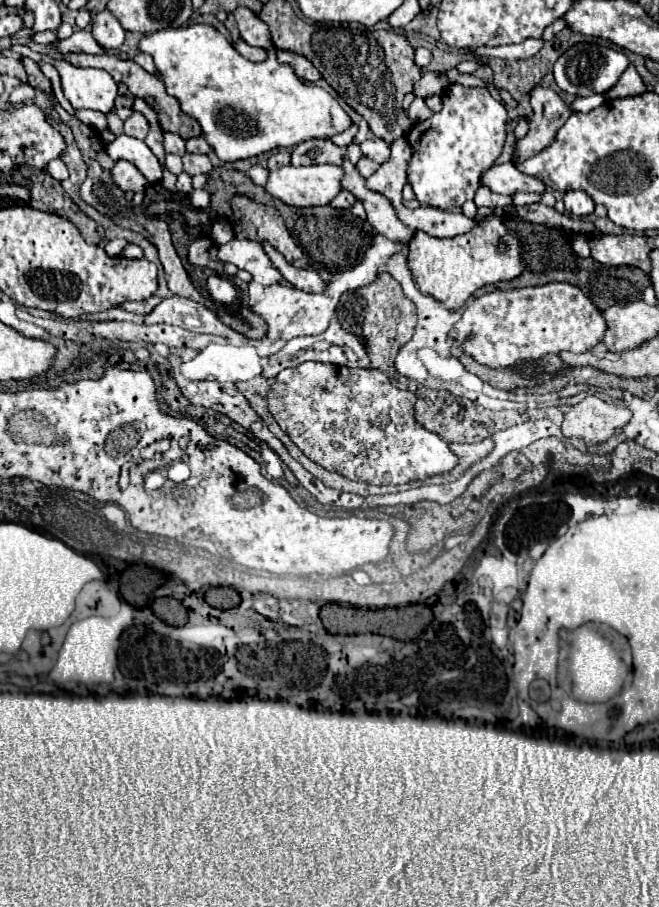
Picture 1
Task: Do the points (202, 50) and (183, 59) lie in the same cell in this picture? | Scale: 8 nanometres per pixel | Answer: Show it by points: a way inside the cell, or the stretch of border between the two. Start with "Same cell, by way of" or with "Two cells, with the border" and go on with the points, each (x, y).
Same cell, by way of (192, 56)

